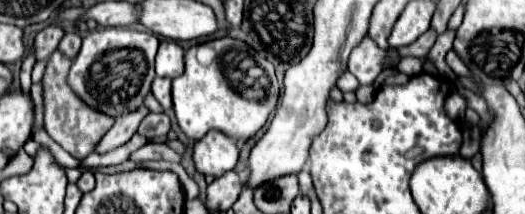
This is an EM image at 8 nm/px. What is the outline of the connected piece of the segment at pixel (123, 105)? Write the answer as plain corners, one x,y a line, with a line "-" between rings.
103,27
101,31
91,31
73,59
67,83
85,105
113,119
137,111
145,105
147,93
151,93
157,45
159,39
153,33
131,27

